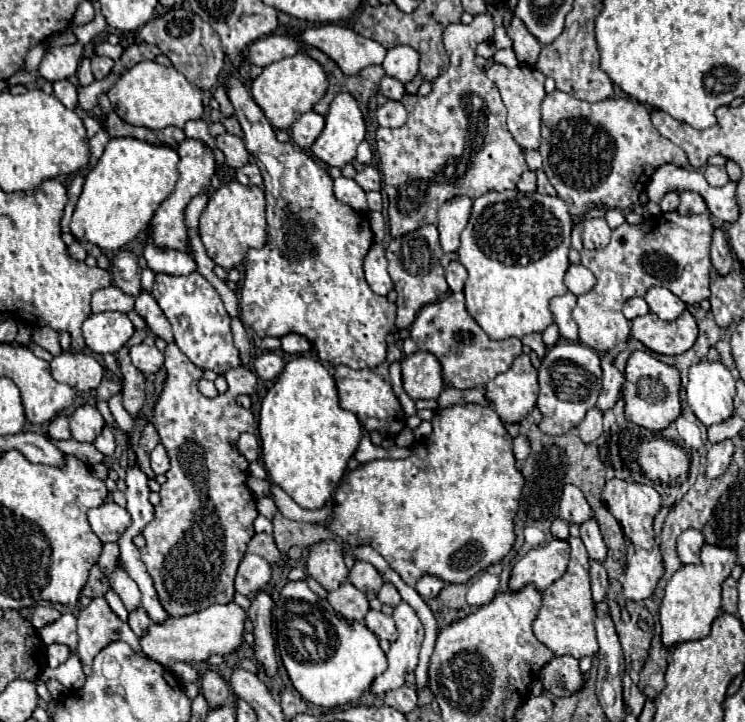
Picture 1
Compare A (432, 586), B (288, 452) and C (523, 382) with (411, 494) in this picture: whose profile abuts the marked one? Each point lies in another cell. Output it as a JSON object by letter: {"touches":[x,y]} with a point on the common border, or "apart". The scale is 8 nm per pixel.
{"A":{"touches":[430,575]},"B":{"touches":[338,484]},"C":{"touches":[497,414]}}

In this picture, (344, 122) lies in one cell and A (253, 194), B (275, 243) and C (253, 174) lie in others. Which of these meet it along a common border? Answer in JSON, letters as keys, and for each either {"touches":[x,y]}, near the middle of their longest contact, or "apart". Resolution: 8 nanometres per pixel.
{"A":"apart","B":{"touches":[317,159]},"C":"apart"}

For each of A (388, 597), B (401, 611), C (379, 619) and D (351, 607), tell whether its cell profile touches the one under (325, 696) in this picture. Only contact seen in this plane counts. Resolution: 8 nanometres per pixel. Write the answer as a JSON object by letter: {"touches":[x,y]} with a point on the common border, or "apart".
{"A":"apart","B":{"touches":[380,674]},"C":{"touches":[371,631]},"D":{"touches":[340,614]}}

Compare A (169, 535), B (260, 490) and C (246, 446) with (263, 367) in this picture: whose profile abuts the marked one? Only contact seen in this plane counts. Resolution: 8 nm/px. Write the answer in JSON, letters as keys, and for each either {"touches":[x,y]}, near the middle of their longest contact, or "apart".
{"A":{"touches":[256,373]},"B":"apart","C":"apart"}

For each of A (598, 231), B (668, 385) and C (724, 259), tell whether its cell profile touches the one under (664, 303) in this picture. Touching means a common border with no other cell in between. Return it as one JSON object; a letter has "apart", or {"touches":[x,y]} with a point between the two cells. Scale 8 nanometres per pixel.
{"A":"apart","B":"apart","C":"apart"}

